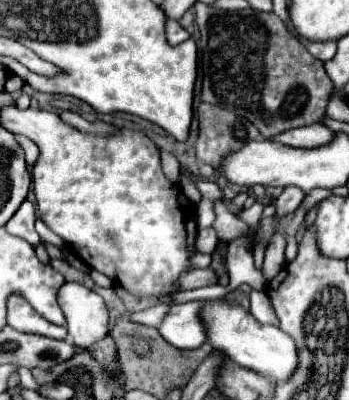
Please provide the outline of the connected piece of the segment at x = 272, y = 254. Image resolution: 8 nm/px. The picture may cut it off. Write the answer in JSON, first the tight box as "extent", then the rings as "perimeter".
{"extent":[261,228,285,282],"perimeter":[[[277,228],[275,236],[273,236],[273,242],[265,250],[265,260],[263,260],[263,268],[261,268],[263,278],[267,282],[271,282],[271,278],[275,278],[275,274],[279,274],[279,270],[285,266],[283,250],[285,250],[285,236]]]}

